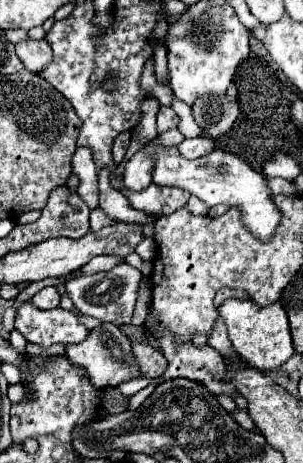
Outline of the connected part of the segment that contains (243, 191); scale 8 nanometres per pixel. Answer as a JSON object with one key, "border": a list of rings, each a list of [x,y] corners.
{"border":[[[154,139],[142,143],[140,151],[148,153],[152,163],[154,163],[154,167],[152,167],[152,181],[156,185],[184,189],[184,191],[196,195],[208,207],[228,205],[228,207],[238,209],[244,227],[258,241],[268,241],[272,237],[272,233],[276,231],[278,221],[282,221],[280,209],[276,207],[276,203],[272,199],[272,189],[268,187],[264,175],[254,171],[244,159],[240,159],[234,153],[226,153],[226,151],[218,151],[216,149],[216,151],[212,151],[206,157],[190,161],[190,159],[180,157],[176,147],[156,145]]]}

